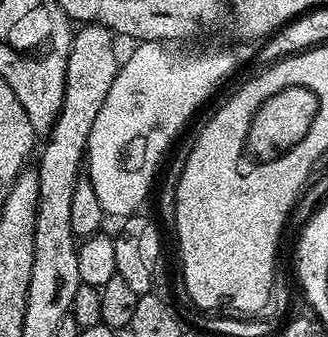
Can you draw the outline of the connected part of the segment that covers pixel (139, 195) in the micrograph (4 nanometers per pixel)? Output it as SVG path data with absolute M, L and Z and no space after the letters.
M144 40L133 47L130 57L127 60L125 57L118 65L116 78L112 78L112 86L108 89L108 98L104 98L104 106L100 106L96 122L92 122L92 134L86 147L88 179L92 182L92 190L96 190L96 198L100 198L100 206L110 218L132 216L141 209L138 207L145 202L150 187L151 192L155 187L159 175L158 163L166 151L171 151L170 143L177 138L178 131L234 72L234 56L230 52L202 52L199 56L185 56L182 52L173 52L170 49L173 47L157 40Z

